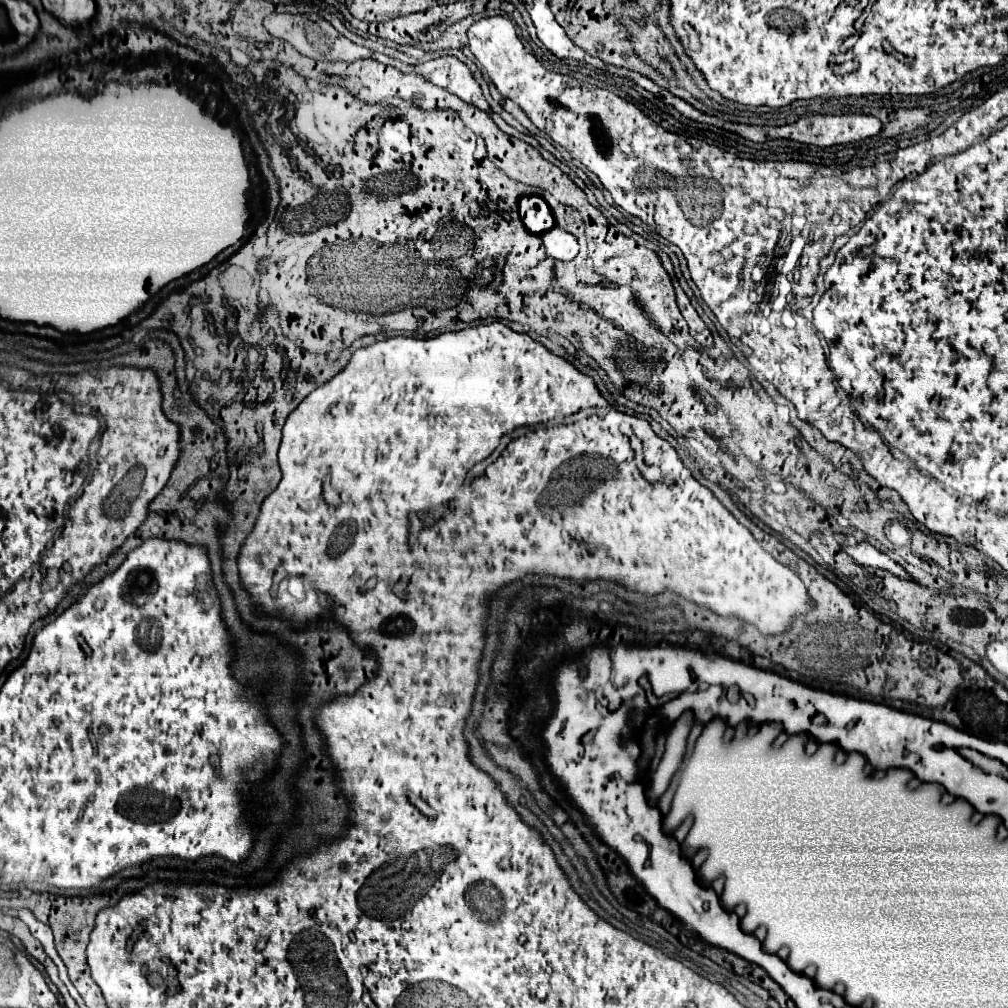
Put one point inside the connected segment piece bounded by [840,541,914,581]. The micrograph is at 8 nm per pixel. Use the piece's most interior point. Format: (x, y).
(866, 554)

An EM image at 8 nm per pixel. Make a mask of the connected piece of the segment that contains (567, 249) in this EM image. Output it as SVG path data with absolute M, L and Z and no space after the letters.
M554 225L552 229L544 231L542 235L542 243L546 247L546 253L554 259L560 261L572 261L578 255L578 241L572 233L564 231L562 227Z

